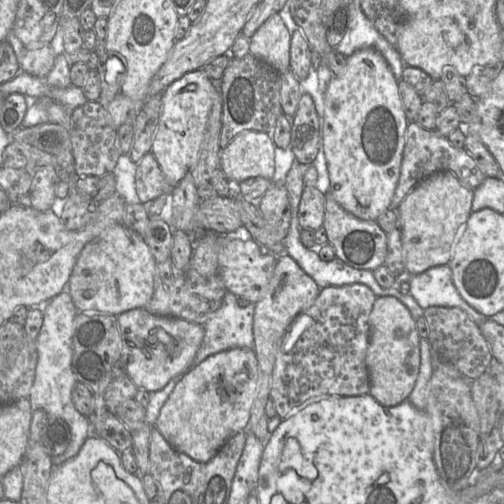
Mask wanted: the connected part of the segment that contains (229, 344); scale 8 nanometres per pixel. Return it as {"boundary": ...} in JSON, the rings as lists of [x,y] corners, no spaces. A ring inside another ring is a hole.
{"boundary":[[[227,291],[221,306],[203,325],[205,334],[193,365],[207,357],[232,348],[254,349],[253,319],[255,304],[241,307],[238,298]]]}

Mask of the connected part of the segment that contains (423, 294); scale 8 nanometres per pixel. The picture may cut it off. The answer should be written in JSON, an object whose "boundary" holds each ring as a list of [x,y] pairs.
{"boundary":[[[449,265],[431,267],[413,275],[409,284],[409,294],[424,310],[431,306],[458,307],[466,312],[478,326],[487,319],[461,297],[453,283]]]}

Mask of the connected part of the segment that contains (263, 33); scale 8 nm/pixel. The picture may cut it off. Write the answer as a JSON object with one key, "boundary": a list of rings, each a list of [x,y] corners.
{"boundary":[[[275,13],[250,38],[250,53],[283,74],[290,70],[290,42],[288,28]]]}

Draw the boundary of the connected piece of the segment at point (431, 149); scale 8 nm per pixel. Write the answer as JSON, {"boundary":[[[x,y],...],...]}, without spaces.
{"boundary":[[[409,122],[406,128],[406,141],[402,154],[400,176],[390,208],[397,211],[405,196],[420,181],[439,171],[452,172],[462,185],[472,189],[476,189],[485,179],[484,174],[477,167],[477,163],[465,148],[455,148],[446,137],[436,130],[426,130],[416,122]]]}

